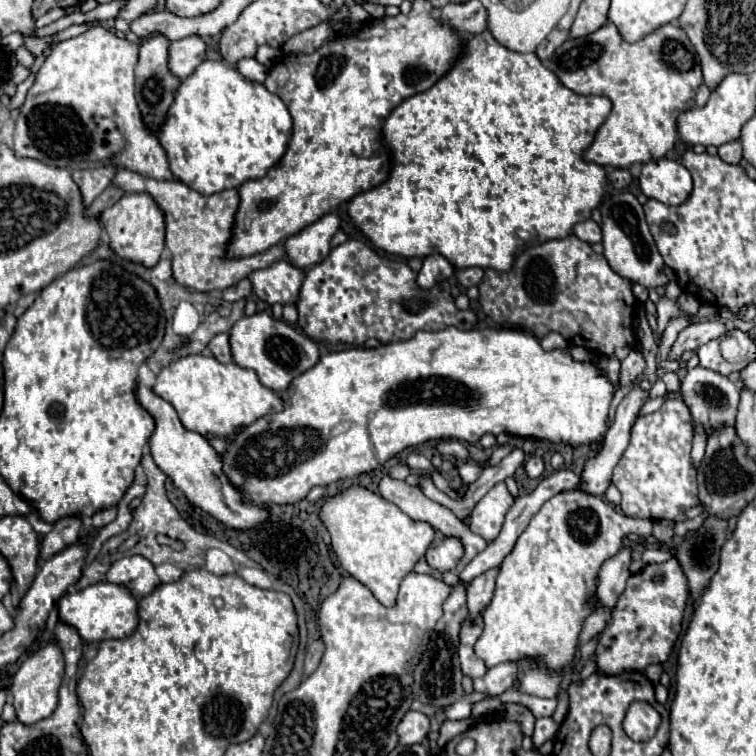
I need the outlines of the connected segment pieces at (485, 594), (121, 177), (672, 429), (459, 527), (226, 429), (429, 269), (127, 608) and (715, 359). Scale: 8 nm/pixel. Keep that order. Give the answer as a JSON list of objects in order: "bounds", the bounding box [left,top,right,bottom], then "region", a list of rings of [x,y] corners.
[{"bounds":[468,568,498,620],"region":[[[490,568],[486,570],[482,576],[476,576],[470,586],[468,586],[468,610],[470,616],[468,620],[476,620],[478,612],[482,612],[494,594],[494,584],[496,584],[496,576],[498,576],[498,568]]]},{"bounds":[112,170,286,292],"region":[[[120,170],[112,184],[124,188],[124,192],[148,192],[152,194],[152,198],[158,202],[158,206],[162,208],[164,216],[166,216],[166,246],[172,252],[172,270],[174,270],[174,278],[178,284],[196,290],[196,292],[214,292],[214,290],[226,290],[230,286],[234,286],[236,282],[240,282],[242,278],[250,276],[256,270],[268,268],[270,264],[286,258],[286,248],[284,244],[278,244],[278,248],[272,248],[264,254],[256,254],[250,258],[234,258],[230,260],[226,256],[228,244],[232,240],[234,234],[234,216],[240,204],[240,196],[238,190],[224,190],[220,194],[212,194],[212,196],[202,196],[200,192],[192,190],[190,186],[182,184],[182,182],[160,182],[160,180],[152,180],[152,178],[144,178],[132,170]]]},{"bounds":[612,400,698,520],"region":[[[666,400],[660,410],[636,420],[630,444],[612,474],[612,484],[620,490],[620,508],[630,518],[648,520],[688,520],[684,510],[698,506],[696,468],[690,458],[692,450],[692,416],[688,406],[678,400]]]},{"bounds":[378,474,486,564],"region":[[[386,474],[386,476],[380,478],[380,482],[378,482],[378,494],[380,494],[382,498],[394,502],[394,504],[396,504],[402,512],[406,512],[412,520],[428,522],[432,528],[436,528],[436,530],[442,532],[444,536],[456,536],[456,538],[460,538],[462,544],[464,544],[464,550],[466,550],[464,560],[462,560],[464,564],[470,562],[478,552],[482,552],[482,550],[486,548],[486,540],[482,540],[478,534],[474,534],[474,532],[472,532],[464,522],[460,522],[448,508],[444,508],[442,504],[432,502],[430,498],[426,498],[426,496],[422,494],[420,488],[416,488],[416,486],[408,486],[404,480],[394,480],[394,478],[390,478],[390,476]]]},{"bounds":[154,354,282,438],"region":[[[204,354],[186,356],[186,358],[180,358],[180,360],[172,362],[166,368],[162,368],[162,372],[158,374],[156,384],[154,384],[154,394],[164,398],[166,402],[170,402],[174,406],[174,410],[178,412],[186,430],[198,432],[206,438],[228,438],[228,436],[236,434],[240,428],[252,424],[254,420],[282,410],[282,398],[274,390],[262,386],[254,370],[240,368],[234,362],[232,364],[222,364],[214,356],[204,356]]]},{"bounds":[418,254,454,288],"region":[[[430,254],[424,258],[422,270],[418,272],[418,286],[420,288],[432,288],[434,284],[448,280],[454,274],[454,266],[442,256],[442,254]]]},{"bounds":[60,582,138,642],"region":[[[98,582],[78,592],[68,592],[60,598],[60,620],[76,626],[80,636],[88,642],[108,638],[126,638],[138,626],[138,600],[122,584]]]},{"bounds":[696,338,744,374],"region":[[[716,338],[716,340],[710,340],[710,342],[702,344],[696,350],[696,354],[700,358],[700,366],[710,368],[710,370],[716,370],[720,374],[730,374],[734,370],[744,368],[744,364],[732,364],[732,362],[724,360],[724,356],[720,354],[720,342],[722,342],[722,338]]]}]

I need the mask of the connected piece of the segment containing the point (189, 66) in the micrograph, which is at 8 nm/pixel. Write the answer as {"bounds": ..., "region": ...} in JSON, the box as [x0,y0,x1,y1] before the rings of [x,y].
{"bounds":[170,36,206,78],"region":[[[188,36],[170,44],[170,70],[178,78],[190,76],[206,60],[206,42],[200,36]]]}

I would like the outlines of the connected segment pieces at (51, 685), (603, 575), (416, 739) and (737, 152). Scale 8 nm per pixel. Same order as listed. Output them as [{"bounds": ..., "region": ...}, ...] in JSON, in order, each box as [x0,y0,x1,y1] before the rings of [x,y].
[{"bounds":[12,642,64,724],"region":[[[50,642],[36,652],[32,652],[18,672],[12,678],[12,694],[14,694],[14,708],[18,714],[18,720],[22,724],[34,724],[42,718],[48,718],[56,706],[58,706],[58,688],[64,676],[64,658],[62,650],[58,648],[56,642]]]},{"bounds":[596,548,630,608],"region":[[[622,548],[614,558],[606,560],[598,574],[598,588],[596,588],[596,604],[614,608],[620,594],[624,592],[626,580],[630,578],[630,548]]]},{"bounds":[398,710,430,744],"region":[[[410,710],[402,722],[398,724],[398,736],[400,736],[400,744],[420,744],[426,740],[430,732],[430,720],[426,714]]]},{"bounds":[718,140,742,164],"region":[[[734,140],[734,142],[726,142],[718,148],[718,156],[728,162],[728,164],[740,164],[742,160],[742,144],[740,140]]]}]

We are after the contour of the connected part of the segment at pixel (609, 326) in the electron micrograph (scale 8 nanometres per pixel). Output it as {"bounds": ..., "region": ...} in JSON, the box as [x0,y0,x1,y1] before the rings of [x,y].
{"bounds":[478,234,638,360],"region":[[[574,234],[560,238],[560,240],[548,240],[538,246],[526,248],[514,262],[512,270],[498,272],[498,270],[484,270],[484,278],[478,284],[480,290],[480,304],[482,310],[496,322],[516,326],[522,330],[528,330],[538,340],[544,338],[550,332],[562,334],[568,344],[582,346],[590,352],[602,354],[606,358],[624,360],[632,350],[636,350],[636,332],[634,332],[634,320],[636,320],[636,308],[638,300],[632,294],[630,280],[618,276],[614,270],[610,270],[604,256],[598,256],[588,242],[576,238]]]}

